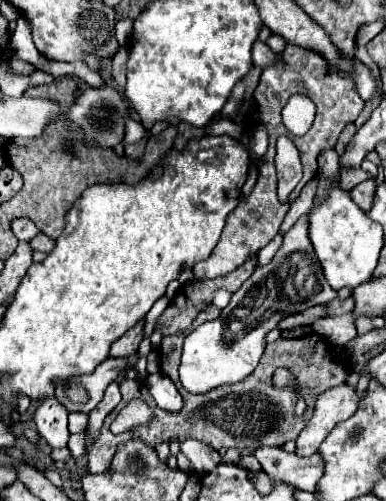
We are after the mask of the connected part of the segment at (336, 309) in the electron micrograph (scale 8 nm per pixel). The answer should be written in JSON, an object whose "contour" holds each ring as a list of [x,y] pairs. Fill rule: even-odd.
{"contour":[[[349,297],[349,299],[345,299],[345,301],[333,299],[333,303],[327,305],[327,313],[329,313],[329,315],[345,315],[345,313],[353,311],[353,307],[355,307],[353,297]]]}

